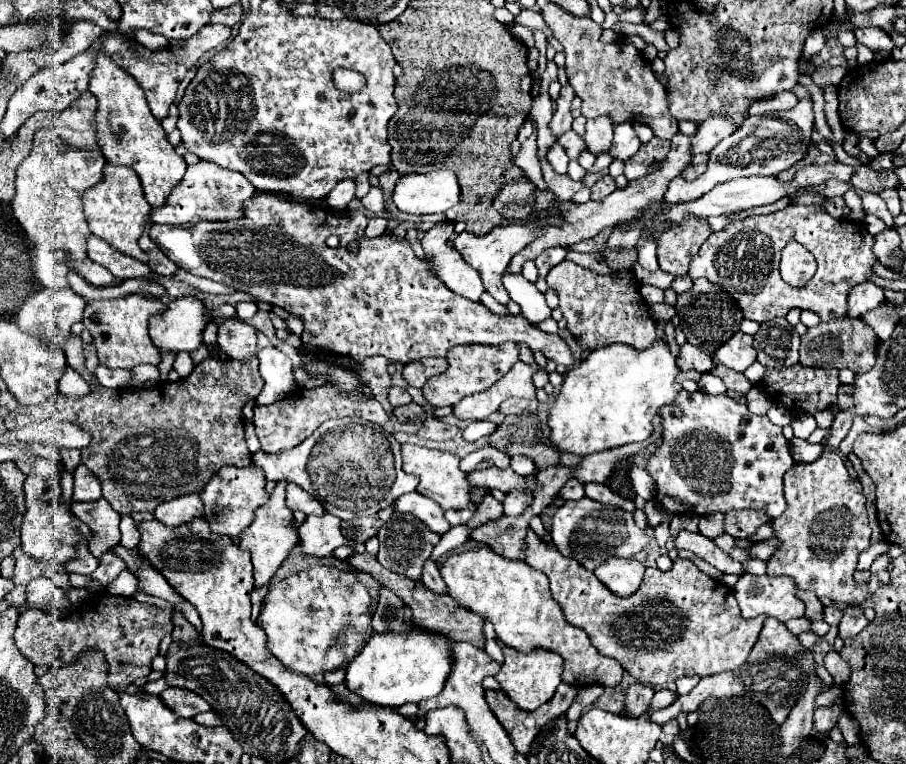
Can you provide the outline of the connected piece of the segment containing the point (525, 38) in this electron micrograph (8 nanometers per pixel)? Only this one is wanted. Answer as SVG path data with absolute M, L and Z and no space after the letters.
M509 25L509 29L511 29L511 33L515 33L527 47L533 47L533 31L529 31L529 29L521 27L521 25Z

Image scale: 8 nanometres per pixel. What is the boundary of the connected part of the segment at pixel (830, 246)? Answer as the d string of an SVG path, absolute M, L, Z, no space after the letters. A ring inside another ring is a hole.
M787 205L769 215L733 221L725 229L711 233L689 265L689 277L715 281L715 285L735 299L743 317L751 321L763 323L773 317L783 317L791 307L815 311L821 321L831 321L847 317L849 291L875 275L873 267L877 265L877 257L873 245L875 237L867 231L865 223L833 219L829 213ZM793 233L795 239L817 259L817 273L801 289L787 285L779 275L781 251Z

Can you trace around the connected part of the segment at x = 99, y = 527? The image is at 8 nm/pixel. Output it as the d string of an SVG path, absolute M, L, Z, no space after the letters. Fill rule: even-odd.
M73 501L71 511L95 533L89 549L95 557L101 557L111 545L119 543L119 513L109 505L109 501Z

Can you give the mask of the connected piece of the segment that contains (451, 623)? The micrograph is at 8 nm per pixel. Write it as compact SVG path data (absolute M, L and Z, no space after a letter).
M355 553L347 559L347 563L351 567L355 567L357 571L365 571L369 575L373 575L383 587L391 589L411 611L413 611L413 623L415 625L423 625L427 629L435 629L435 633L447 633L449 637L455 637L455 641L469 641L469 643L475 643L475 645L483 645L485 643L485 637L483 637L483 619L461 607L459 601L455 601L449 593L433 593L431 589L427 589L421 581L413 581L413 579L407 579L403 575L397 575L389 569L385 569L375 555L369 555L369 553Z

